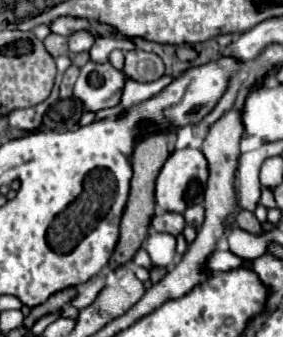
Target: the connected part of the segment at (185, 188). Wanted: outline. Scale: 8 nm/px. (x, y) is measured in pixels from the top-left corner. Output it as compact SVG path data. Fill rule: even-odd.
M183 148L169 154L167 162L163 164L157 180L155 180L155 204L161 210L183 212L187 206L203 204L203 188L207 182L207 162L201 150Z

